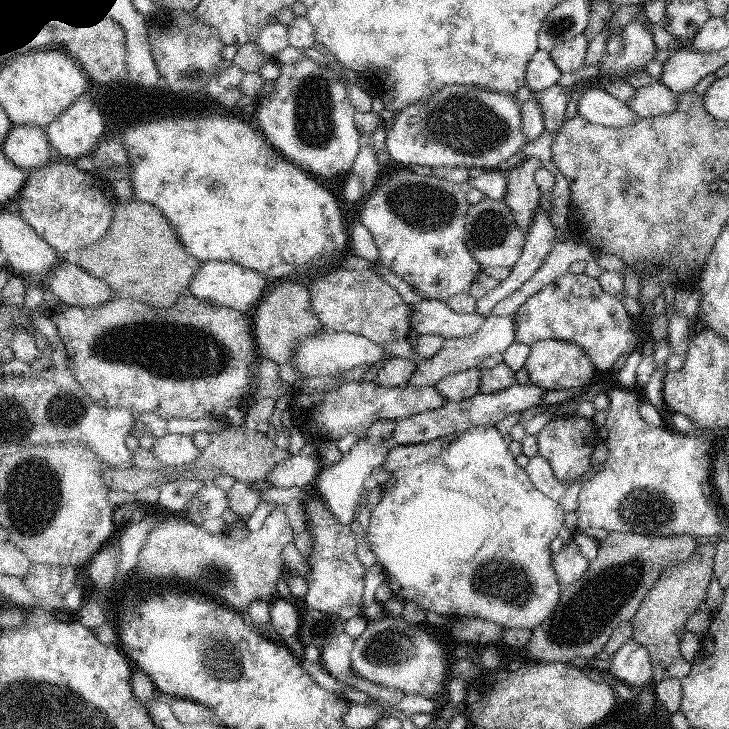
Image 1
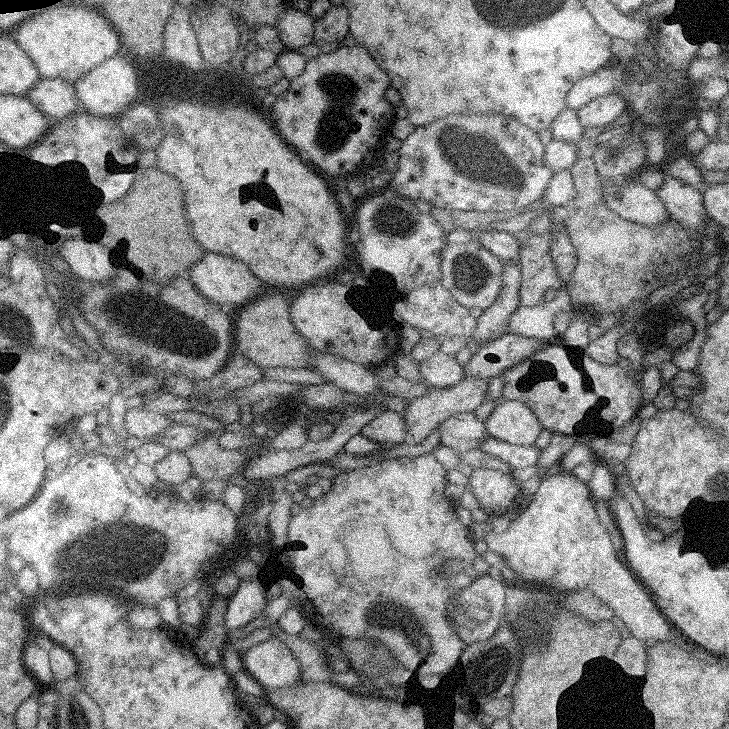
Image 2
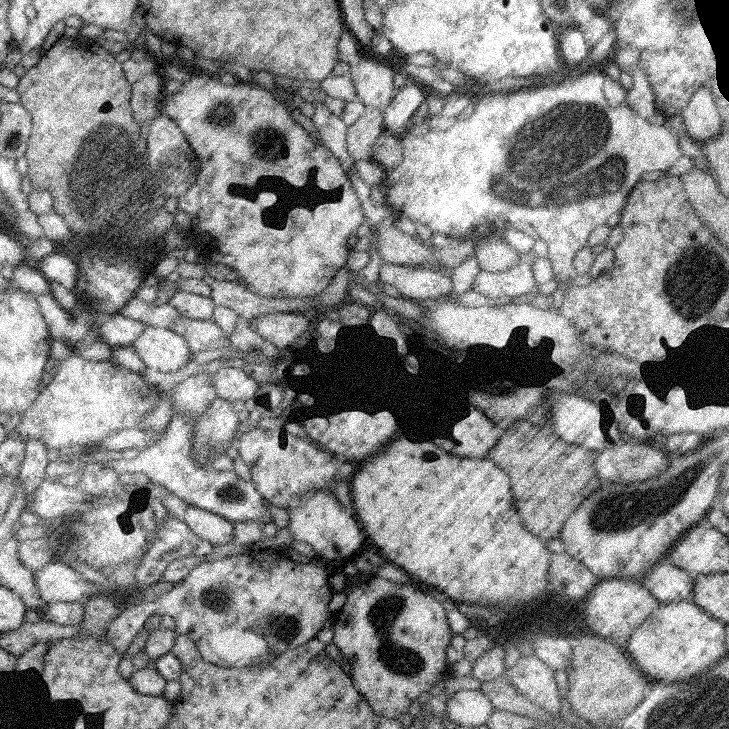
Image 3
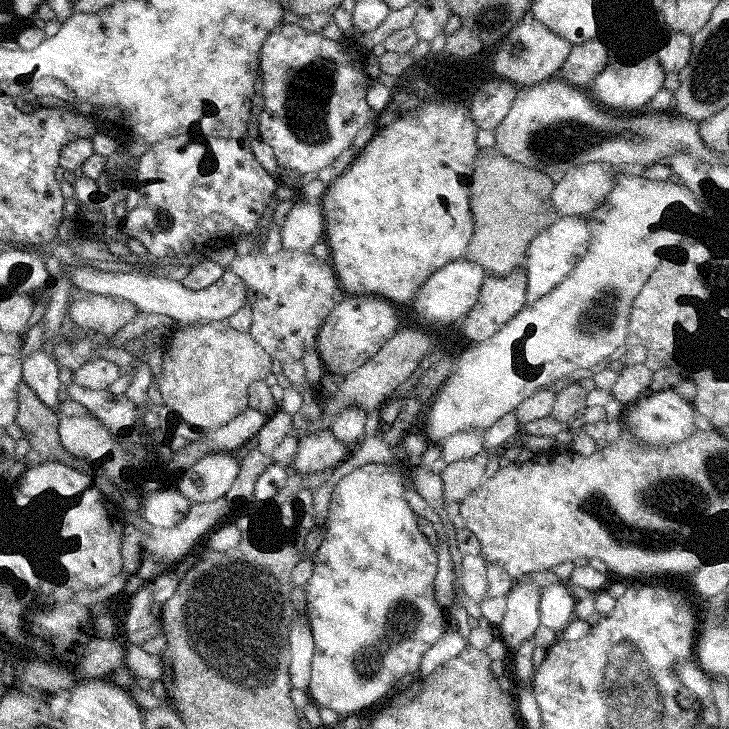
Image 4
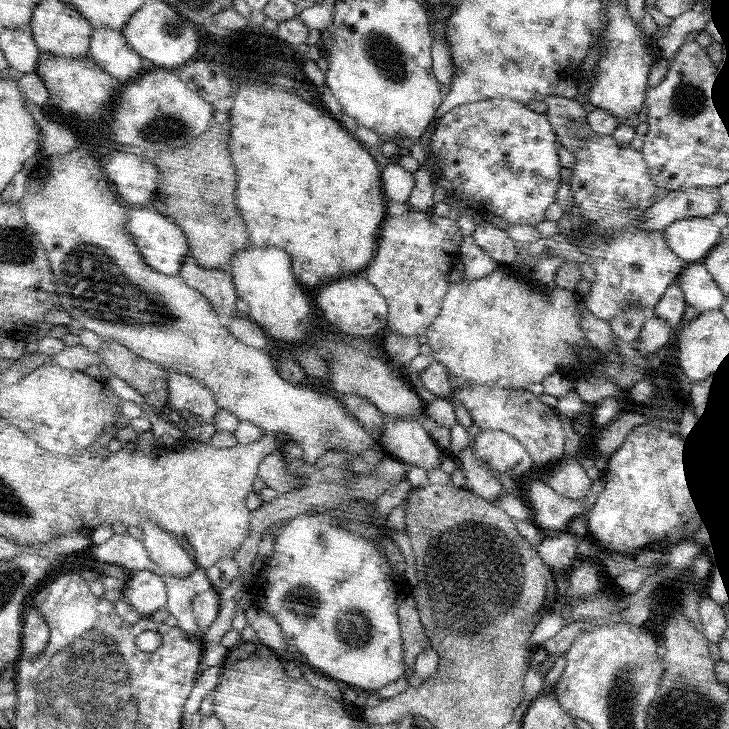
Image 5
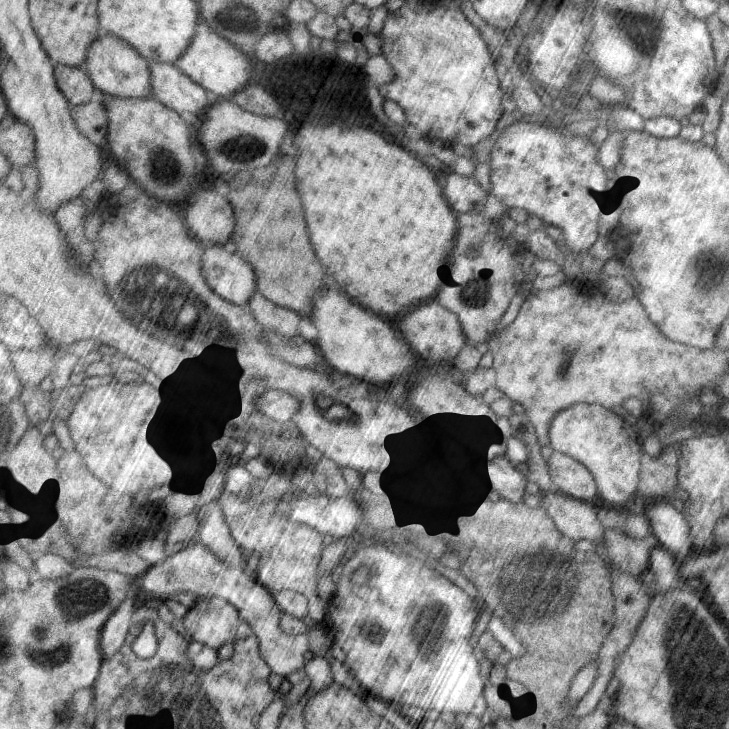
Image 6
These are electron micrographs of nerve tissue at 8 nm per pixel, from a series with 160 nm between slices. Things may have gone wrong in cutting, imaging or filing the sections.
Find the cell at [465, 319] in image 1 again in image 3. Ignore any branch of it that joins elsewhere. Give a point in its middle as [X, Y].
[231, 384]

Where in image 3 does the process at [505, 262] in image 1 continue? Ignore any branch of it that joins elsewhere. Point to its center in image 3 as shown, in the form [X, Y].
[169, 463]

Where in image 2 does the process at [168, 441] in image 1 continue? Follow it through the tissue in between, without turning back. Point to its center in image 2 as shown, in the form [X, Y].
[143, 424]

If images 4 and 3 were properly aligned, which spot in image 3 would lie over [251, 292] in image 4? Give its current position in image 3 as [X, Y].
[258, 496]

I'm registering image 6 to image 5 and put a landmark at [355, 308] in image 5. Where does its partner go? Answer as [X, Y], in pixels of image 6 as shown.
[419, 328]

